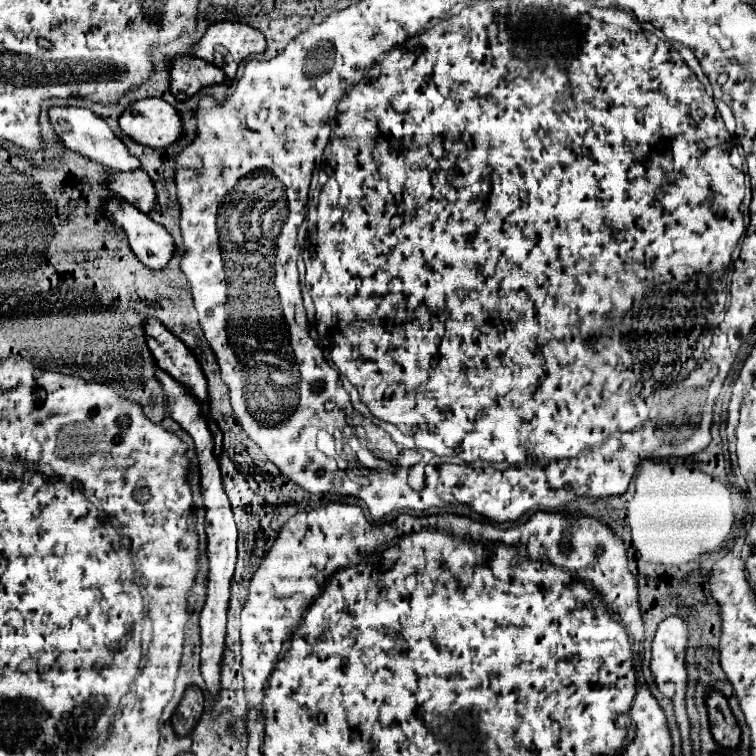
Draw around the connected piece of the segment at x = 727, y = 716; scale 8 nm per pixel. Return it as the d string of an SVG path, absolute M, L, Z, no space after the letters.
M708 692L706 698L708 714L710 714L710 726L714 740L722 748L736 748L740 744L740 726L728 706L728 700L720 692Z

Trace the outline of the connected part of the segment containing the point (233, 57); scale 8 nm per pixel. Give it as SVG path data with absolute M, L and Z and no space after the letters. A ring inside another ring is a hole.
M216 22L208 28L206 36L194 46L194 56L218 66L224 70L226 78L234 78L238 64L250 54L266 50L264 34L242 22ZM218 48L226 48L226 54L220 54Z

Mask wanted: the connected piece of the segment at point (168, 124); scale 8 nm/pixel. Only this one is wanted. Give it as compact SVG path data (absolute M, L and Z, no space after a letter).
M144 98L126 108L120 128L138 144L166 148L184 136L178 110L160 98Z

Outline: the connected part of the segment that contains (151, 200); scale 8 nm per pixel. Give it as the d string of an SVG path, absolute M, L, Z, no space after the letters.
M144 170L108 172L108 188L116 190L116 194L144 214L150 214L156 206L156 188Z

